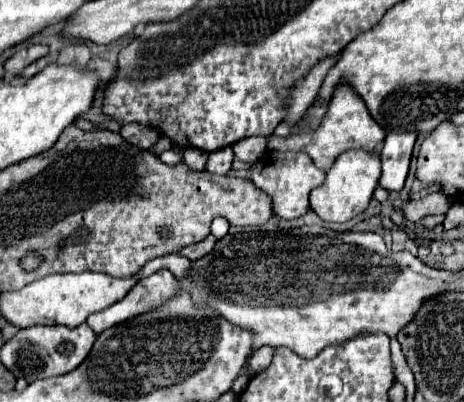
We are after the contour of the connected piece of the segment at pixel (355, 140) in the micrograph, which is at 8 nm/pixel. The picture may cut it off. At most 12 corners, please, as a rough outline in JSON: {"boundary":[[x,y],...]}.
{"boundary":[[340,82],[318,128],[308,120],[270,150],[306,152],[328,172],[350,148],[376,150],[386,132]]}

